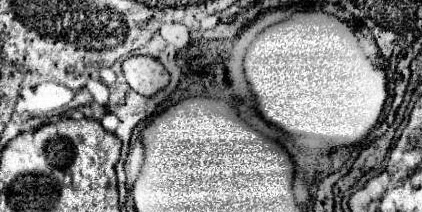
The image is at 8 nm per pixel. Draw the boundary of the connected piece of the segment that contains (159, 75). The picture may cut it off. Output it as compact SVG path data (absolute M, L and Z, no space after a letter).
M130 57L122 63L126 83L140 95L152 97L170 83L170 73L154 57Z

